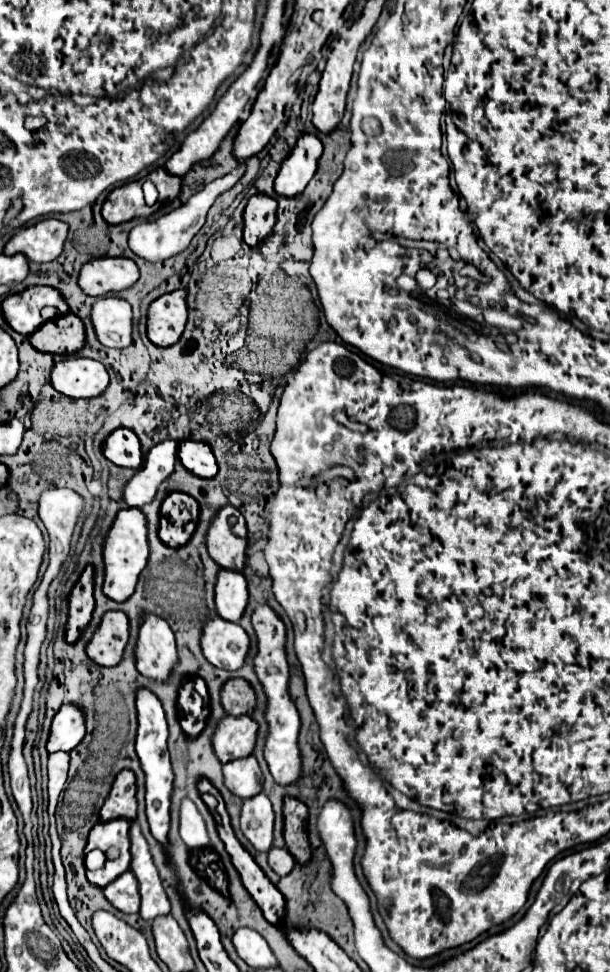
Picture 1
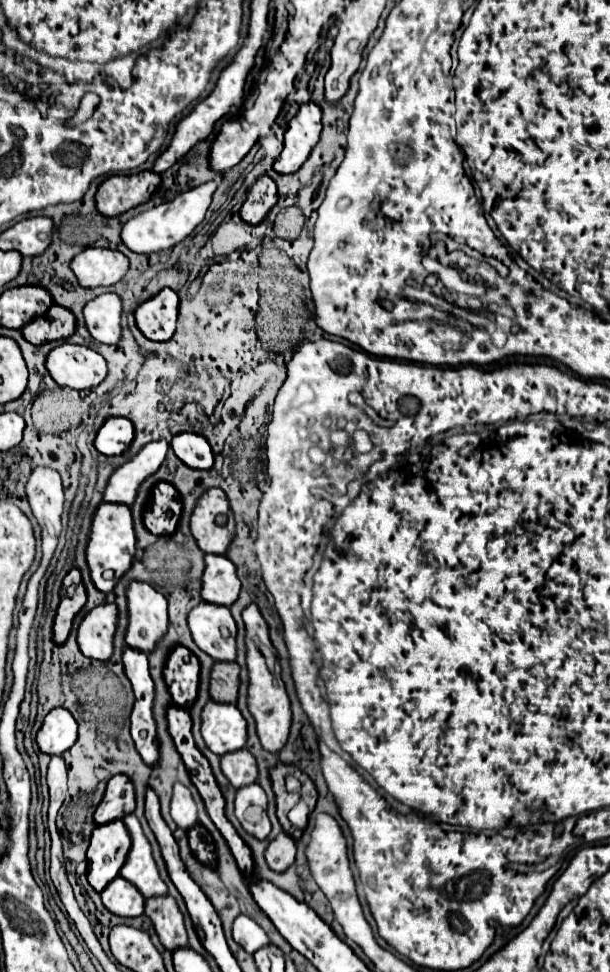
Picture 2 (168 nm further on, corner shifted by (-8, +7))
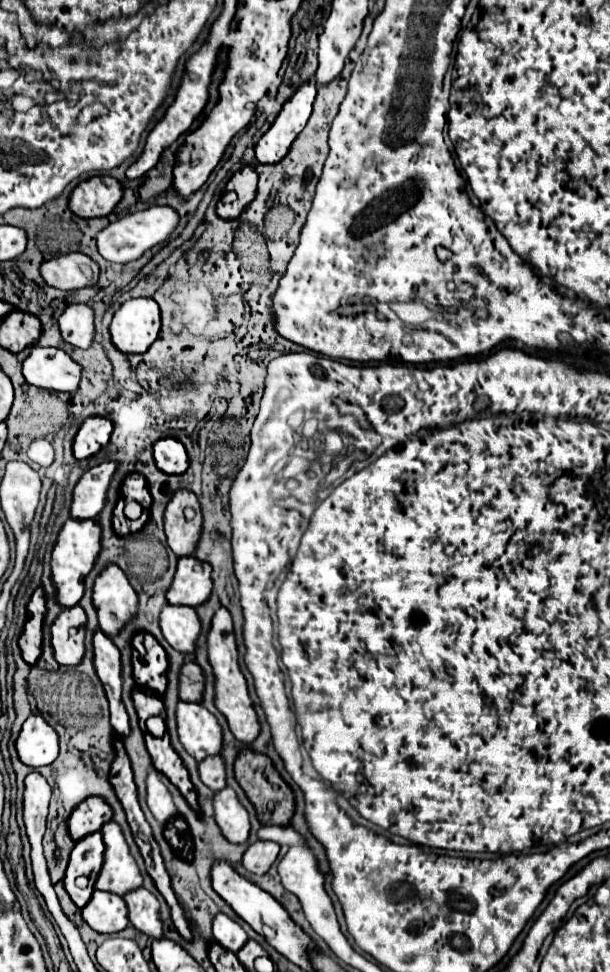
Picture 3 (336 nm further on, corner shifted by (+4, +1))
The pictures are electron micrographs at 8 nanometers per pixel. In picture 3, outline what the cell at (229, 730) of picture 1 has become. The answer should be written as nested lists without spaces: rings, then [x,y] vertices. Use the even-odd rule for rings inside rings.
[[[179,701],[175,707],[175,715],[179,741],[191,757],[203,761],[205,757],[219,753],[221,727],[203,705]]]

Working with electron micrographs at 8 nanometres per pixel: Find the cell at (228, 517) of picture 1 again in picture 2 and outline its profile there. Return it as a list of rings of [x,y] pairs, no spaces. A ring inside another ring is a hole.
[[[209,489],[197,503],[191,515],[191,533],[205,553],[225,553],[233,541],[233,511],[229,511],[227,495],[221,489]]]

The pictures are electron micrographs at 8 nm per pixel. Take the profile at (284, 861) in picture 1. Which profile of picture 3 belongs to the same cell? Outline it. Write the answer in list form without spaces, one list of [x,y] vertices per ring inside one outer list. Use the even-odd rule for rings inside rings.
[[[255,841],[243,853],[243,867],[249,873],[265,875],[267,869],[271,867],[271,863],[277,859],[277,853],[279,853],[277,843],[273,843],[273,841]]]

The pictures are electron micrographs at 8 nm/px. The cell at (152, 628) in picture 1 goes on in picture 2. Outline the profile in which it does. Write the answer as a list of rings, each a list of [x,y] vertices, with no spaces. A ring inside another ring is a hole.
[[[133,581],[127,589],[129,627],[125,641],[135,651],[153,653],[169,629],[167,599],[149,583]]]

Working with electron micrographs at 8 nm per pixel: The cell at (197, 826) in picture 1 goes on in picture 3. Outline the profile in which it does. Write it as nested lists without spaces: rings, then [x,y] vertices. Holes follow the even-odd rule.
[[[155,769],[147,771],[147,807],[153,813],[153,817],[159,823],[169,821],[171,817],[177,815],[177,809],[173,805],[171,793],[167,791],[167,787],[161,783],[161,779],[157,777]]]

